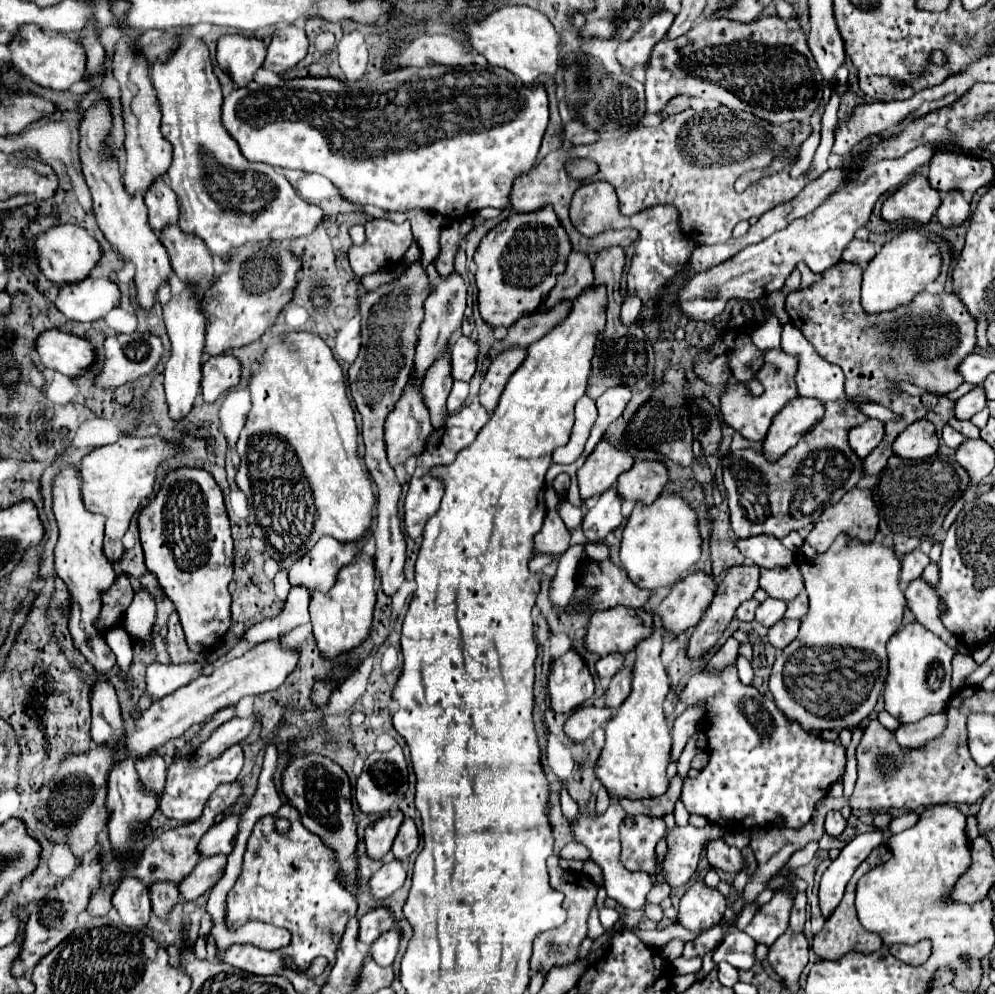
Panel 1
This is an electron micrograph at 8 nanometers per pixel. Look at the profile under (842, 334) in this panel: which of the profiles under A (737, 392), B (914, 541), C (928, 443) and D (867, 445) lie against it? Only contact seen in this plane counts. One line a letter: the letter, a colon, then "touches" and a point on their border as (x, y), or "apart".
A: apart
B: touches (885, 465)
C: touches (902, 431)
D: touches (876, 445)

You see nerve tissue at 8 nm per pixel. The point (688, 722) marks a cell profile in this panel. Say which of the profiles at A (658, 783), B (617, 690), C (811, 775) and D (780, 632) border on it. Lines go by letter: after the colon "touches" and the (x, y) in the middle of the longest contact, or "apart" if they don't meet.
A: touches (671, 742)
B: apart
C: touches (704, 712)
D: apart

